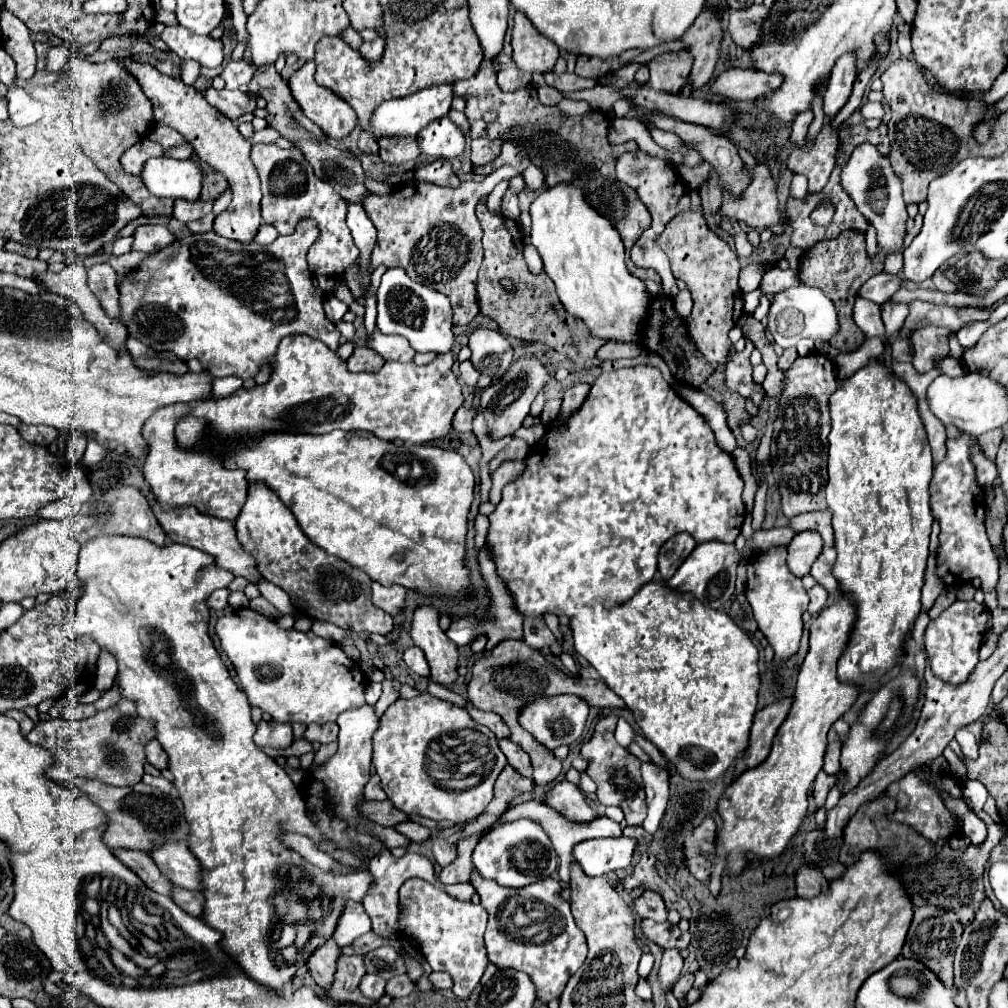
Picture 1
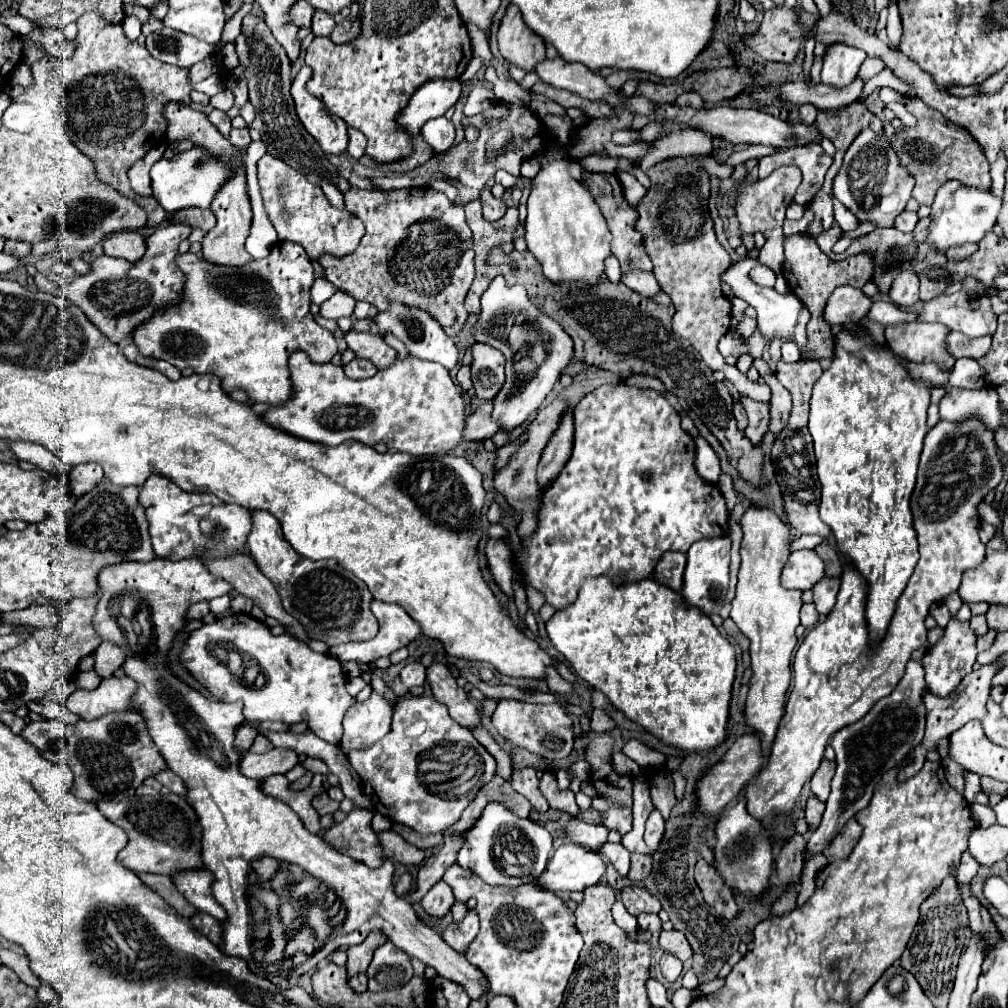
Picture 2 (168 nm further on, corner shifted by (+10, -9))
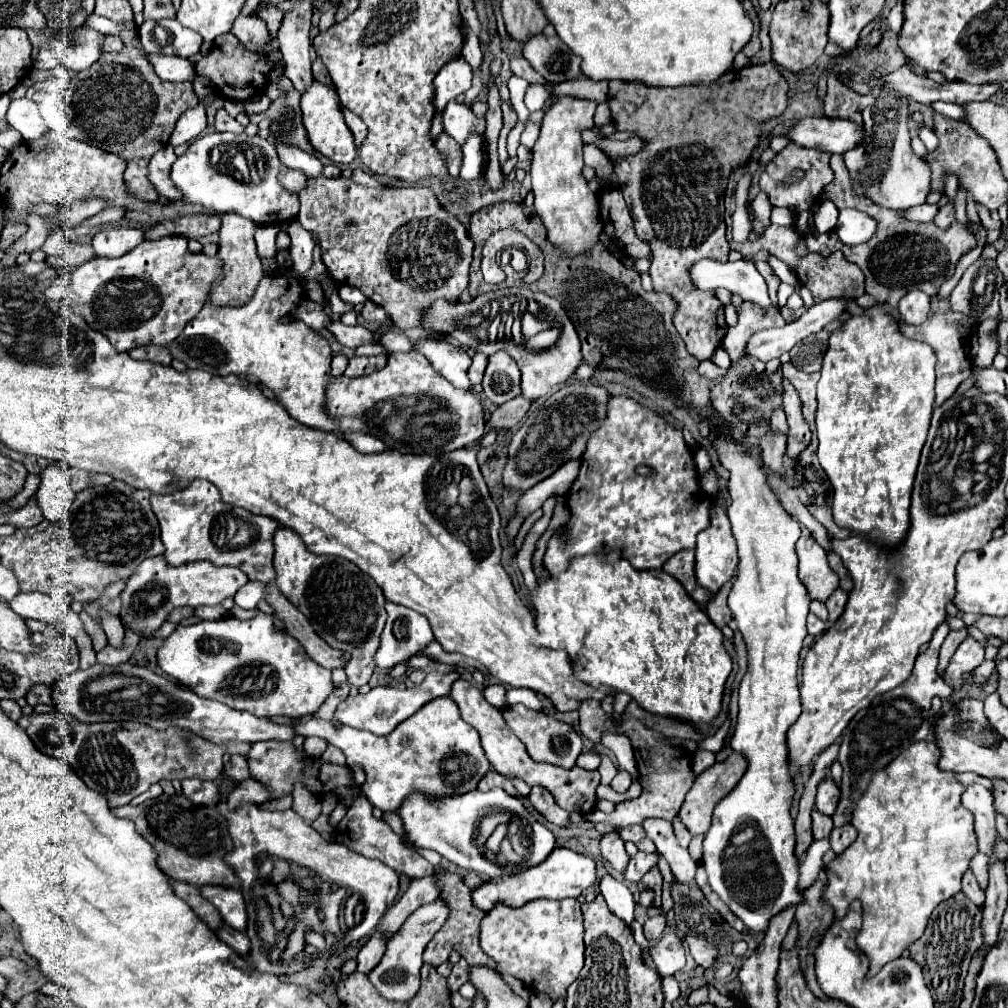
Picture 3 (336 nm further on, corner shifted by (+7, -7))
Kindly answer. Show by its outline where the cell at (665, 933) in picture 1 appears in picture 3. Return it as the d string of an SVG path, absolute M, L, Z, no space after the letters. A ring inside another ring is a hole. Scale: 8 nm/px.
M687 936L687 944L691 950L691 956L695 958L695 962L703 968L713 968L717 958L719 958L719 950L717 946L709 944L705 938L699 936Z

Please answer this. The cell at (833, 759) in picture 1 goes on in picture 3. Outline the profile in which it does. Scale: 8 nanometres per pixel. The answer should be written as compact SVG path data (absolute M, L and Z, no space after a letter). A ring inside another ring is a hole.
M827 778L827 782L821 782L821 786L817 790L815 808L825 816L833 816L837 804L839 804L839 788L835 786L835 782L831 778Z

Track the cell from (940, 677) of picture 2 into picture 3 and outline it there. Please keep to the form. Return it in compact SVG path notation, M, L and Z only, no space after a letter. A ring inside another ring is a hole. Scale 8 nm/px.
M967 636L953 654L943 680L947 684L953 684L955 690L959 690L963 684L963 676L969 674L973 668L977 668L983 660L985 660L985 648L975 638Z

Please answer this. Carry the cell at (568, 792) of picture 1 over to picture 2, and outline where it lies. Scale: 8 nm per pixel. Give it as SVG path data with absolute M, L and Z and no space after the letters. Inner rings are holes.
M570 816L566 820L564 830L566 830L566 838L570 842L578 842L580 846L590 848L590 850L596 850L598 844L604 844L606 836L608 836L606 826L602 826L602 824L598 824L598 826L596 824L586 824L576 816Z

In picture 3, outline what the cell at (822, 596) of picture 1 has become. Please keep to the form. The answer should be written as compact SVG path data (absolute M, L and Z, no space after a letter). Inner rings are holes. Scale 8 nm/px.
M809 614L807 616L807 630L809 630L811 636L821 636L827 630L827 624L821 622L815 614Z

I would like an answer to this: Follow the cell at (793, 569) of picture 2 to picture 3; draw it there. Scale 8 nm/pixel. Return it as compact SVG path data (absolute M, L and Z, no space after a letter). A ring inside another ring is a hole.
M801 536L797 540L797 556L799 580L807 588L809 598L827 602L827 598L839 588L839 578L827 564L827 552L815 542L813 536Z

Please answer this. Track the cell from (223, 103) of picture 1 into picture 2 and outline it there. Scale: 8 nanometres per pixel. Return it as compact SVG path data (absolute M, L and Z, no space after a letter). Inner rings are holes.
M212 110L210 114L208 114L208 120L228 138L228 132L230 132L230 118L228 118L228 114L226 112L220 112L220 110Z

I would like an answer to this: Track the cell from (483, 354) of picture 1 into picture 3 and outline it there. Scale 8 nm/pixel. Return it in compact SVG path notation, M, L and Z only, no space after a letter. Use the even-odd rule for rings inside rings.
M507 352L489 356L489 366L483 378L483 392L497 406L521 394L521 372L517 362Z

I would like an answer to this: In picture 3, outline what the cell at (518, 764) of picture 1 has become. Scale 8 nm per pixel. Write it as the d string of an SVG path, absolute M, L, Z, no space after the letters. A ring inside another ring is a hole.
M539 786L531 788L529 802L533 804L533 808L535 808L547 822L551 822L551 824L555 824L555 826L569 826L569 812L561 810L561 808L555 804L553 796L551 796L545 788L539 788Z

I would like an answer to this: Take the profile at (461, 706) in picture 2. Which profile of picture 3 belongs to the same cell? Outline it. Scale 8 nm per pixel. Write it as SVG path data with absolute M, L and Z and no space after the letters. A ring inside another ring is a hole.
M457 680L453 684L453 690L451 690L449 696L457 702L463 720L479 732L483 752L485 752L485 756L487 756L487 760L489 760L489 764L495 772L499 772L507 778L521 778L529 786L547 788L553 794L555 802L567 812L589 814L589 812L595 810L595 804L597 804L595 792L597 792L597 786L599 786L599 772L597 770L589 772L589 770L583 770L579 766L573 766L573 770L561 770L559 766L533 762L529 758L529 754L525 754L525 746L521 746L521 740L505 724L501 710L487 704L485 698L483 698L483 692L479 688L475 688L473 684L469 684L465 680Z

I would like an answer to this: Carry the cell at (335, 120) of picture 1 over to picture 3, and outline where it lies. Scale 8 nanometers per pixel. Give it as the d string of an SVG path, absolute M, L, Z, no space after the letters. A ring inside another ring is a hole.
M315 82L301 96L301 110L303 110L303 126L307 130L307 138L309 138L311 146L315 148L315 152L323 154L325 158L329 158L335 164L351 164L355 160L355 156L357 156L357 148L353 144L351 130L343 122L343 114L341 114L341 104L339 104L337 92L327 88L327 86L321 86L319 82Z

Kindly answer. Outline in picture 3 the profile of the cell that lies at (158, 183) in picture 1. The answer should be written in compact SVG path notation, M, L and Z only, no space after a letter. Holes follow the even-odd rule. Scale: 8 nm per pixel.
M213 132L205 134L201 138L195 138L195 142L187 148L187 152L177 158L171 170L171 180L175 186L183 192L185 202L211 206L217 212L235 212L243 218L249 218L255 224L277 224L289 218L295 218L299 214L299 196L285 190L277 176L283 170L283 164L277 156L277 150L271 142L267 142L267 172L259 182L247 184L245 180L237 180L233 176L229 160L225 160L225 152L237 152L237 144L243 144L247 140L247 134L231 134L231 132Z

